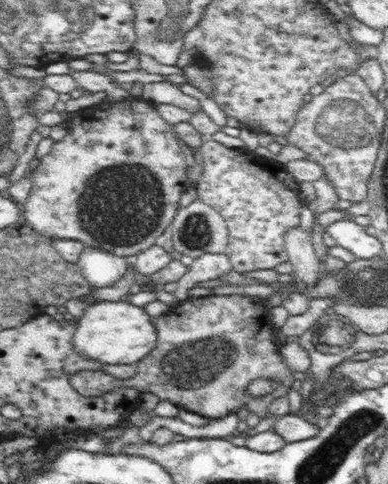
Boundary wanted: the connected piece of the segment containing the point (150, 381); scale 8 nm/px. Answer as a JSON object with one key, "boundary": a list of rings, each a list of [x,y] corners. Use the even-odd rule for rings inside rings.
{"boundary":[[[245,293],[231,295],[212,294],[211,296],[188,297],[184,302],[175,304],[173,307],[171,307],[168,313],[165,315],[152,318],[152,323],[155,325],[156,330],[156,347],[151,353],[144,356],[138,363],[136,363],[136,373],[133,374],[133,376],[130,376],[130,378],[127,379],[115,379],[115,376],[111,376],[111,374],[103,372],[102,370],[78,371],[75,372],[74,375],[70,376],[70,385],[79,394],[87,397],[103,398],[107,394],[113,394],[113,391],[119,388],[133,388],[137,389],[137,391],[141,393],[153,392],[153,394],[159,396],[160,399],[171,400],[171,402],[175,403],[180,409],[184,409],[189,412],[195,412],[195,408],[199,408],[199,406],[195,406],[195,402],[203,402],[203,410],[197,410],[196,413],[211,419],[233,414],[239,408],[243,407],[248,410],[248,413],[252,412],[261,419],[269,418],[273,415],[269,412],[269,405],[273,402],[273,400],[275,400],[275,398],[287,396],[288,392],[292,388],[295,378],[293,376],[293,370],[286,365],[284,358],[282,358],[282,354],[280,354],[281,342],[279,342],[276,337],[276,335],[279,333],[279,328],[276,328],[274,324],[271,323],[271,319],[269,319],[269,308],[264,305],[264,303],[265,300]],[[262,376],[265,376],[267,379],[279,379],[279,381],[281,381],[281,388],[277,388],[277,390],[273,391],[272,393],[262,397],[257,397],[255,399],[253,399],[253,397],[249,397],[249,395],[245,395],[246,387],[249,385],[249,382],[252,382],[257,378],[262,378]]]}

